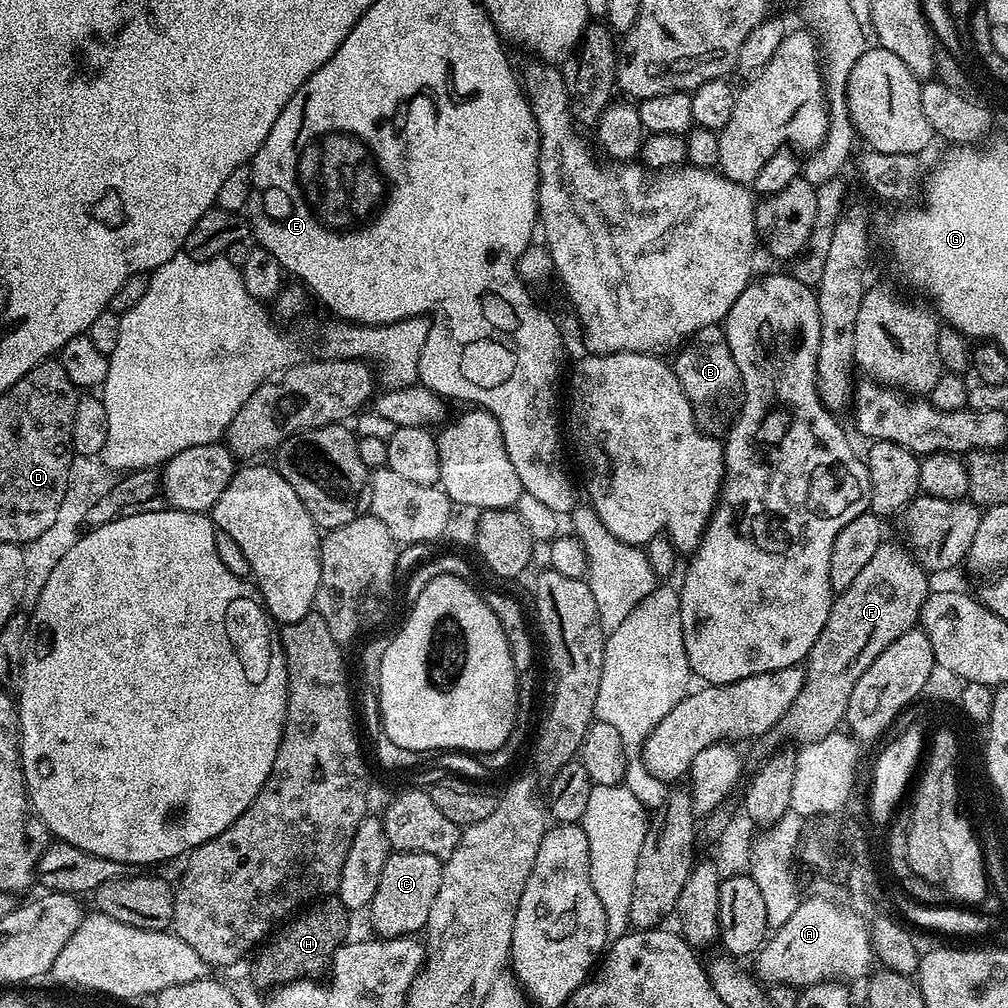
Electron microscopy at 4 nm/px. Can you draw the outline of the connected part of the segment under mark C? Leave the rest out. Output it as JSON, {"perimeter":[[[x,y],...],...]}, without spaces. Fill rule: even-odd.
{"perimeter":[[[392,852],[382,866],[382,878],[378,878],[378,890],[374,890],[372,903],[368,905],[367,915],[372,915],[372,928],[377,937],[389,940],[399,936],[416,936],[428,926],[430,910],[434,897],[442,882],[442,861],[434,854],[421,852]]]}

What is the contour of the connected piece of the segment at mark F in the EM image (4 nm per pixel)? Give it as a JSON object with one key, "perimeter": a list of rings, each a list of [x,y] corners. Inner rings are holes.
{"perimeter":[[[882,542],[878,550],[874,550],[874,555],[859,572],[858,578],[854,578],[854,582],[850,582],[850,586],[846,586],[846,590],[833,599],[830,618],[826,618],[826,626],[822,626],[822,634],[818,634],[818,642],[814,642],[808,655],[802,690],[798,698],[794,698],[790,710],[786,710],[775,726],[774,736],[778,739],[797,740],[797,745],[803,746],[837,731],[845,723],[850,694],[854,694],[854,682],[858,682],[858,678],[870,670],[874,658],[878,658],[878,654],[882,654],[882,650],[886,650],[894,638],[902,638],[902,634],[917,627],[922,606],[930,595],[925,565],[903,543],[888,543]]]}

